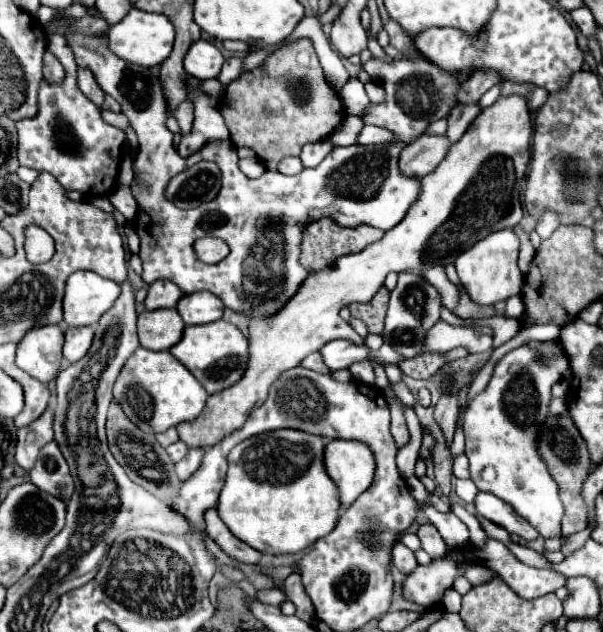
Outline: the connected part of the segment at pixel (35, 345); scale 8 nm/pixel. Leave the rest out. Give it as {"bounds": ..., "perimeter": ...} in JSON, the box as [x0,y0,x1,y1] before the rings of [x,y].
{"bounds":[17,325,63,383],"perimeter":[[[45,325],[29,331],[17,345],[17,365],[41,383],[57,377],[61,367],[63,331],[57,325]]]}

